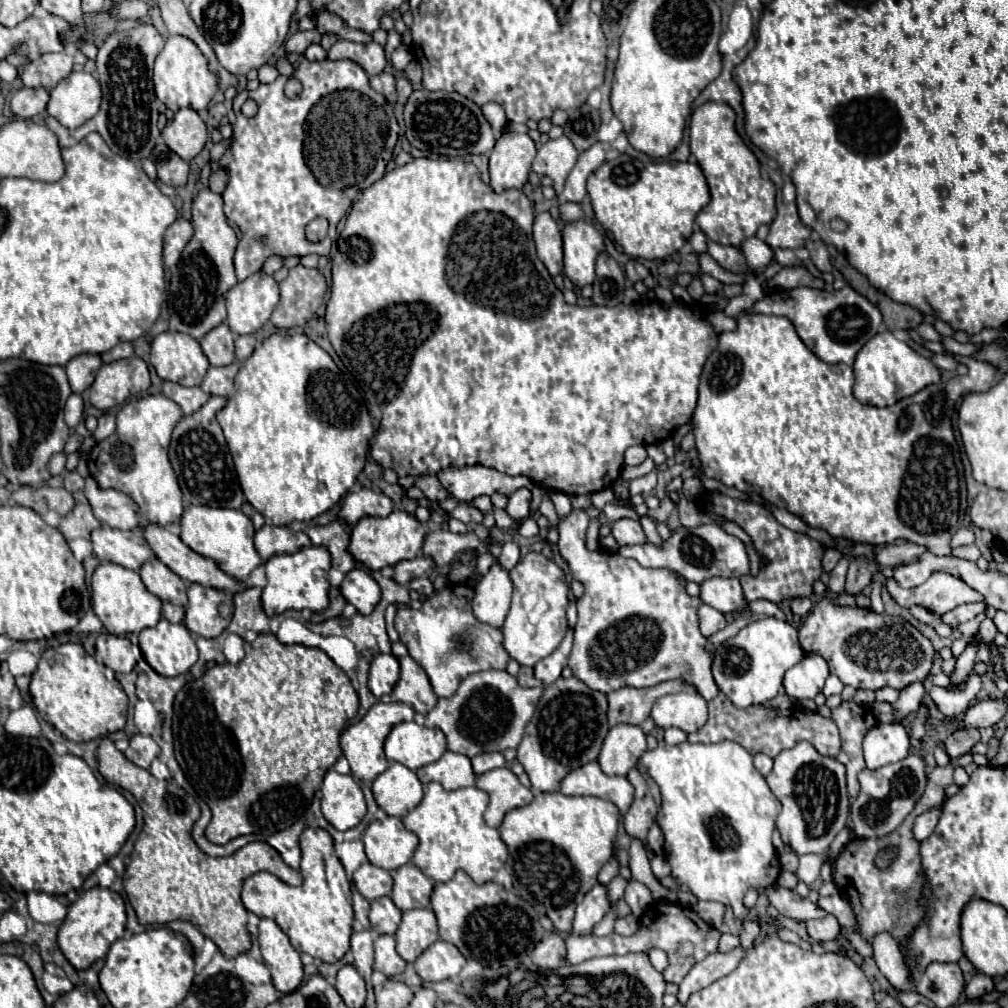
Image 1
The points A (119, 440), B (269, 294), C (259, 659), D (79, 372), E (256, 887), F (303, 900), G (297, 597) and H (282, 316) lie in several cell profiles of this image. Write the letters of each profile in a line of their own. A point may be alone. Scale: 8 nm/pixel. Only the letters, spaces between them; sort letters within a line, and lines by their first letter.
A
B
C
D
E F
G
H

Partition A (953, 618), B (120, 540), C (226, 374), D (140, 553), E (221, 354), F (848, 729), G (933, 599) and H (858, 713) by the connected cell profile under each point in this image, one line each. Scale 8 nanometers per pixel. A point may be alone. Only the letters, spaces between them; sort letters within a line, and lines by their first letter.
A
B D
C
E
F H
G

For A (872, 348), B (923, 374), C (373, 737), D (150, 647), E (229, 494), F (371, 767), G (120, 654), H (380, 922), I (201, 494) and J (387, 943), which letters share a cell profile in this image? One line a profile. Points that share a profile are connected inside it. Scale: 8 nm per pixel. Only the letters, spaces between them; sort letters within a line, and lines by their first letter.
A B
C F
D
E I
G
H
J

